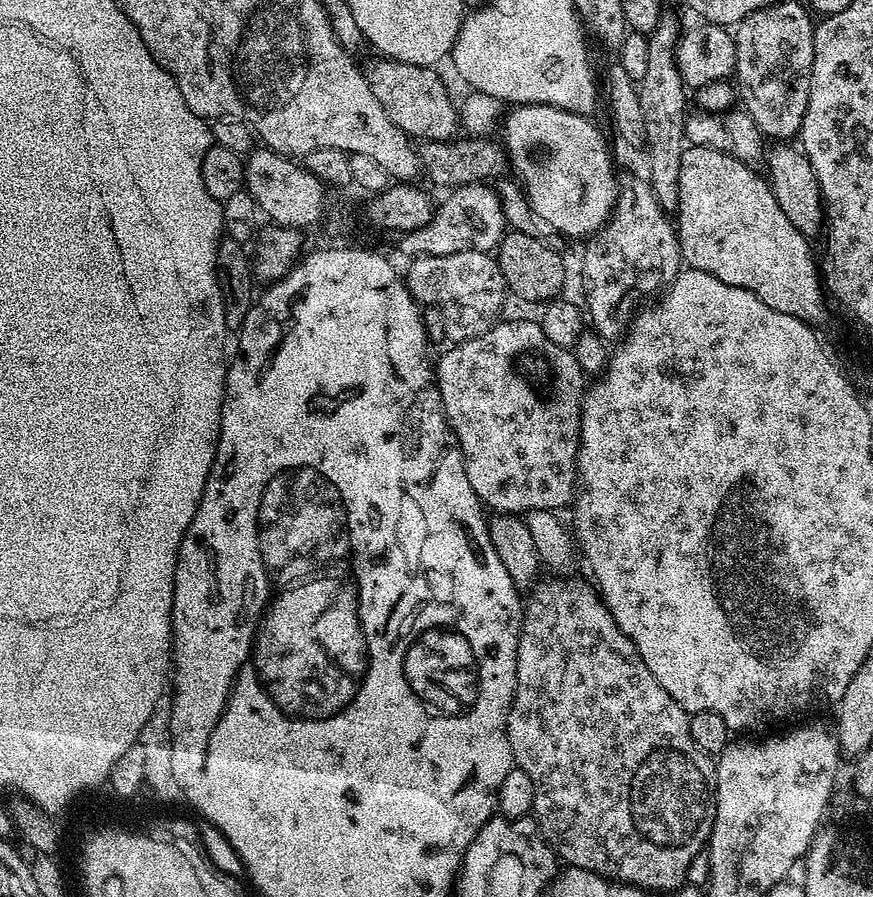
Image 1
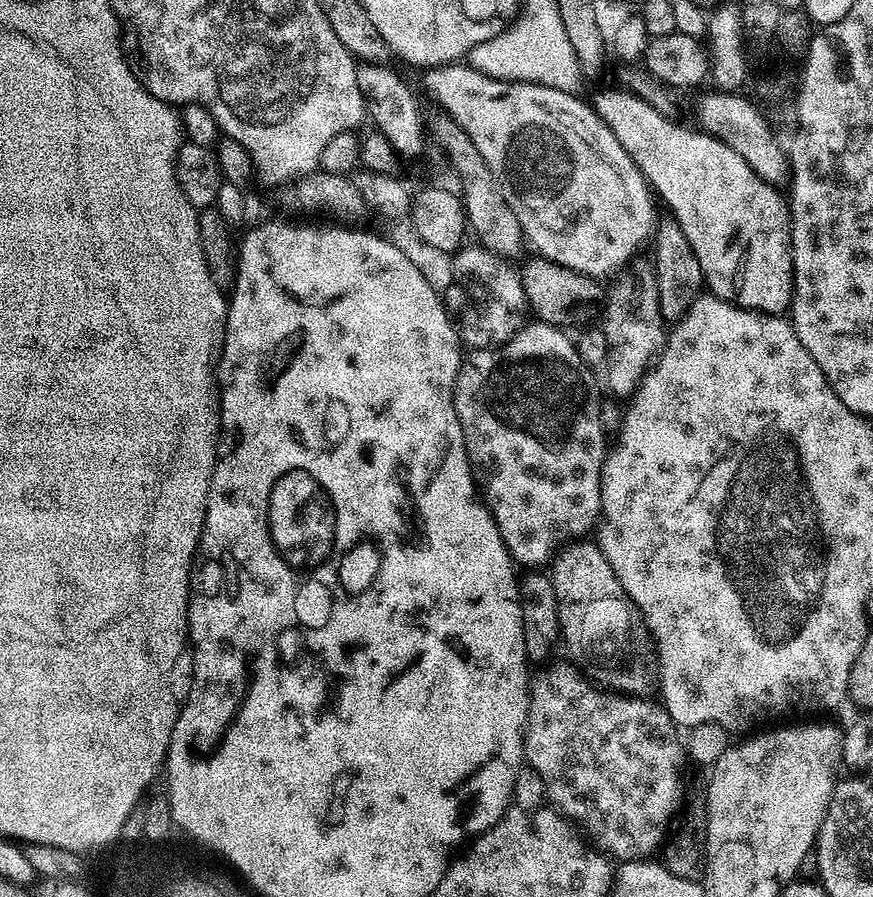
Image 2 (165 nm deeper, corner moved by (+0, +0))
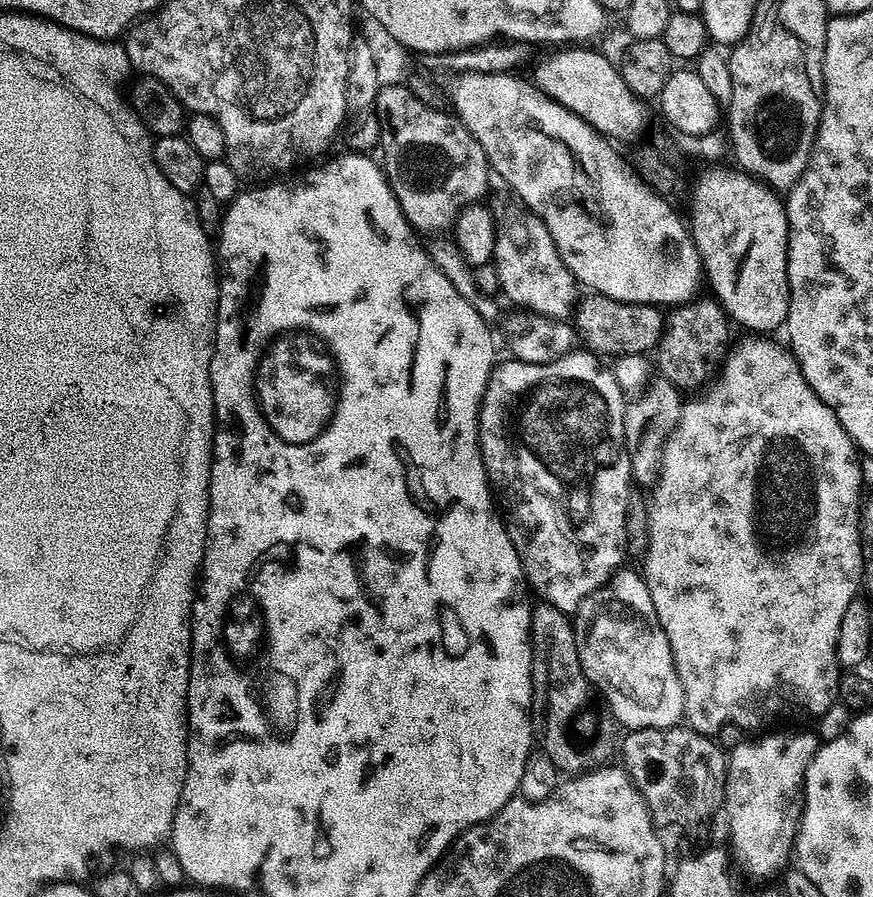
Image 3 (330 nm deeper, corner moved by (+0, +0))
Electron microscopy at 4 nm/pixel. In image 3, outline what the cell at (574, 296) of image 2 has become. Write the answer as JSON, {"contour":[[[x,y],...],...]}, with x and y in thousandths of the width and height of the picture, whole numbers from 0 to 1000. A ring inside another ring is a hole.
{"contour":[[[674,328],[658,344],[658,366],[667,384],[669,379],[668,387],[688,399],[746,394],[756,381],[762,356],[762,349],[750,339],[708,337],[686,328]]]}

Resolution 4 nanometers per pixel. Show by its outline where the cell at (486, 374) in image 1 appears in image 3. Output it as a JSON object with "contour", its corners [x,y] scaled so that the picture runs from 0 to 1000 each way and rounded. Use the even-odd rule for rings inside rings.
{"contour":[[[656,390],[641,397],[635,404],[613,406],[598,404],[590,399],[569,405],[564,411],[564,420],[554,436],[550,449],[550,505],[554,512],[554,522],[559,525],[560,541],[570,554],[572,565],[580,576],[580,588],[584,595],[584,604],[589,604],[589,613],[593,613],[593,622],[598,627],[600,644],[606,657],[619,663],[617,668],[630,676],[639,676],[639,680],[655,685],[672,663],[690,654],[716,627],[715,614],[719,611],[719,556],[724,553],[726,536],[722,506],[715,492],[715,457],[717,437],[710,433],[700,409],[691,410],[688,398],[672,390]]]}

